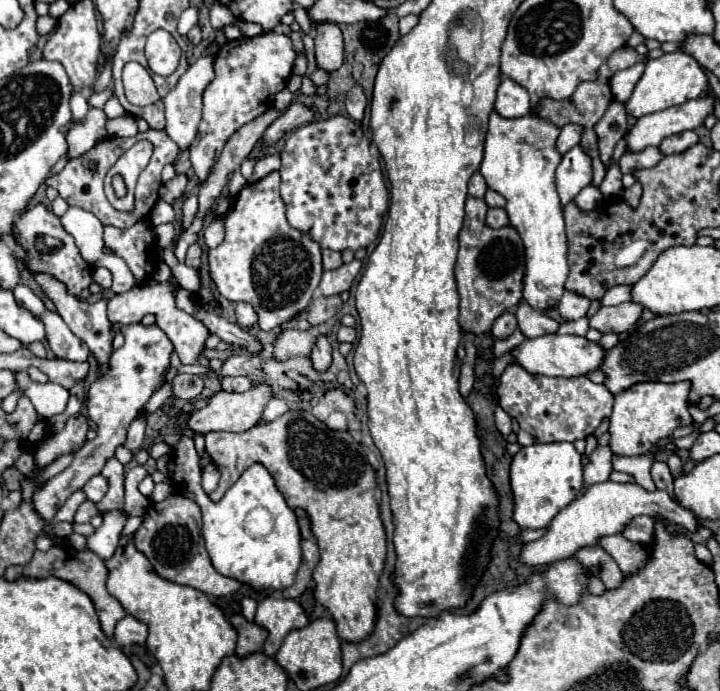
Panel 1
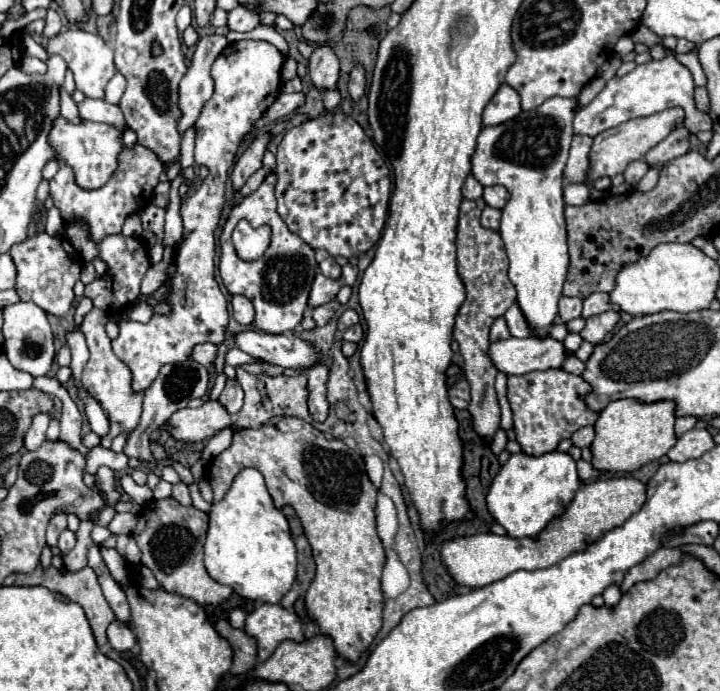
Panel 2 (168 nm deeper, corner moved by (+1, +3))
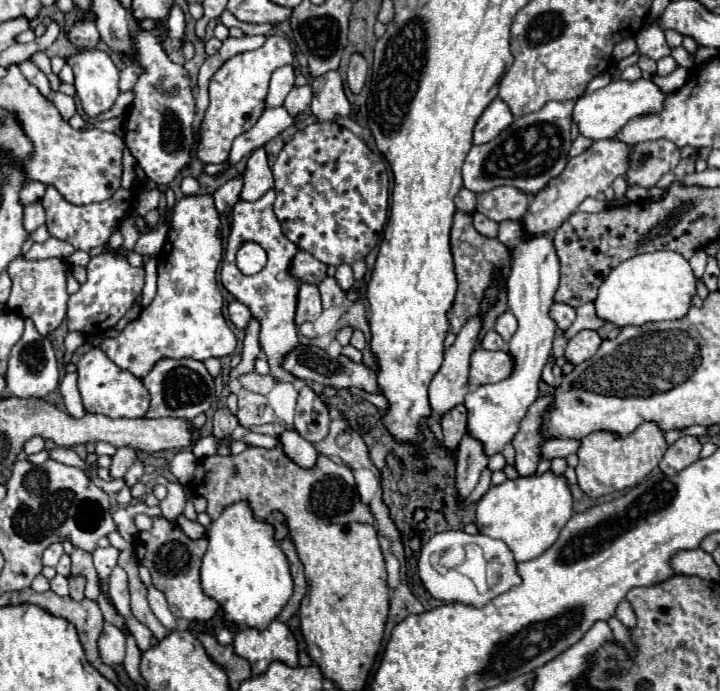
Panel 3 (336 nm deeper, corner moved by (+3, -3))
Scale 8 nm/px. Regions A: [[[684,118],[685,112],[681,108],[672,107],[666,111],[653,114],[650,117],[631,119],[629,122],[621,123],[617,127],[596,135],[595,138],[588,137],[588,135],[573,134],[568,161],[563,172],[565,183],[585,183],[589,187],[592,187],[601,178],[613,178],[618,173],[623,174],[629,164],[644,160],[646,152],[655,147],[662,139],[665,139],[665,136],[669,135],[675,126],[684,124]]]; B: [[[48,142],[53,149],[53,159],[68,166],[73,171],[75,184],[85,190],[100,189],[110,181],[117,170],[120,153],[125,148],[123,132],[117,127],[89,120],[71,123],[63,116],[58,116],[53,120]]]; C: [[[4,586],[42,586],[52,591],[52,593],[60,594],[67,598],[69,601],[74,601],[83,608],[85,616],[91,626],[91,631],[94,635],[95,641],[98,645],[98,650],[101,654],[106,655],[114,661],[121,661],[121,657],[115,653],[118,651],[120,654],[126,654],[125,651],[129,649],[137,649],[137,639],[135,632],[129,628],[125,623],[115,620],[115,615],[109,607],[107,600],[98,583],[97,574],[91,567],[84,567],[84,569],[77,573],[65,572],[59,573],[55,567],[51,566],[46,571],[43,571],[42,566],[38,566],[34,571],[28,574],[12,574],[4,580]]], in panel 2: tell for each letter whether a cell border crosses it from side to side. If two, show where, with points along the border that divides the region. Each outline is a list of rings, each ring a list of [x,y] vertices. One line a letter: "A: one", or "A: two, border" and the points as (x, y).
A: two, border (593, 138), (588, 152), (589, 164), (585, 172), (585, 182)
B: one
C: two, border (115, 620), (105, 631), (108, 644), (115, 650)

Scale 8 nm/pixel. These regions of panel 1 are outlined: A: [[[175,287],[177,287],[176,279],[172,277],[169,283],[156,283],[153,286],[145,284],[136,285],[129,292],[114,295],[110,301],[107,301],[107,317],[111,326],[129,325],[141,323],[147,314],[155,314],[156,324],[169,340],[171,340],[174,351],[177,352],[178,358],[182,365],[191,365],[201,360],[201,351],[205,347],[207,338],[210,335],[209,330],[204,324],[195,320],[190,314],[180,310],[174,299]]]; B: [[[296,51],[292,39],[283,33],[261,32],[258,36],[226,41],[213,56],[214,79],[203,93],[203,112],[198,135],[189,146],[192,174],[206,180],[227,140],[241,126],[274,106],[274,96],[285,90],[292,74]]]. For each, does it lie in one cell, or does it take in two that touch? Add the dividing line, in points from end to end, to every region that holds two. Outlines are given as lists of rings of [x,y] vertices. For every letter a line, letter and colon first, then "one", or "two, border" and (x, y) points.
A: one
B: one

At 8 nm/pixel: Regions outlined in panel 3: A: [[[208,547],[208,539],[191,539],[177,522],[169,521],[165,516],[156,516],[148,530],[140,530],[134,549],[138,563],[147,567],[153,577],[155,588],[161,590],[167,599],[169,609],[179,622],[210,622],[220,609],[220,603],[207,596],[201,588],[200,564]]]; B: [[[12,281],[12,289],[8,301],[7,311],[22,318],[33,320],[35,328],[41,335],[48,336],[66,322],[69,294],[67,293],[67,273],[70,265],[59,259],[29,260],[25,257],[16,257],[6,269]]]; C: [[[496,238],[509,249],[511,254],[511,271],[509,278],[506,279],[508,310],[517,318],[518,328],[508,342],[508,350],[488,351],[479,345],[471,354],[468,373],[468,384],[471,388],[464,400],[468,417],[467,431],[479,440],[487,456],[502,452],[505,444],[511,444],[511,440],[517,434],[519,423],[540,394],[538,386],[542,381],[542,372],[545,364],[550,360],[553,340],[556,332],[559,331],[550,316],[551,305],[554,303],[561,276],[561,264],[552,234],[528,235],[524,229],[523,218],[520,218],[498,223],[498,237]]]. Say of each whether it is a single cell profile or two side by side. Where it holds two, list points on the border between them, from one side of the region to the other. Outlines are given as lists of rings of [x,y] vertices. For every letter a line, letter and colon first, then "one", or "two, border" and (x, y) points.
A: one
B: one
C: two, border (508, 350), (512, 361), (510, 374), (496, 382), (471, 387)

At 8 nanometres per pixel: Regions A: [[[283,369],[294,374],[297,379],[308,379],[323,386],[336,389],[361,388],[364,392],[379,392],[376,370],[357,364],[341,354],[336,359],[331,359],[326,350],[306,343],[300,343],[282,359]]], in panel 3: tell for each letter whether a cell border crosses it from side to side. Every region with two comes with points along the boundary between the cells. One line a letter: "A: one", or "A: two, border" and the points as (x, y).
A: one

